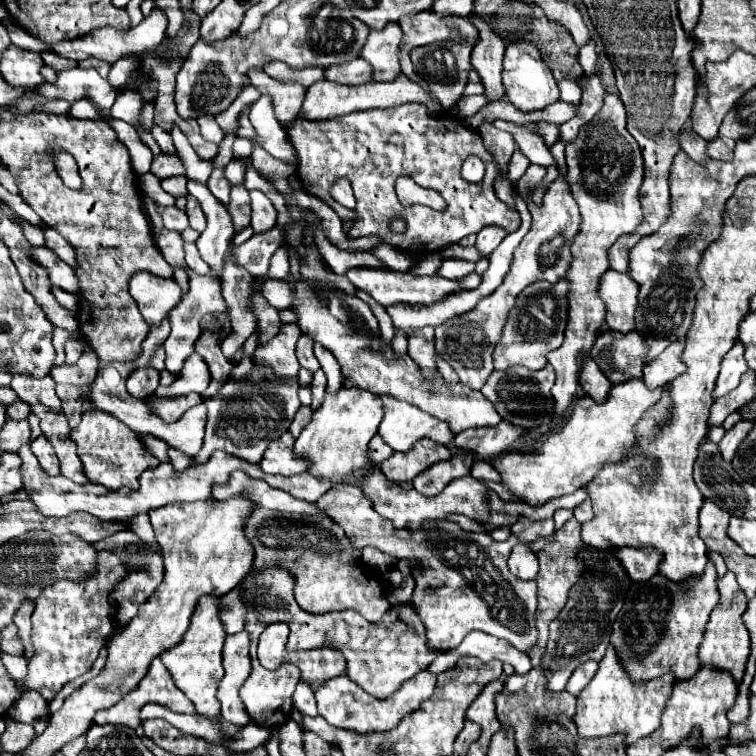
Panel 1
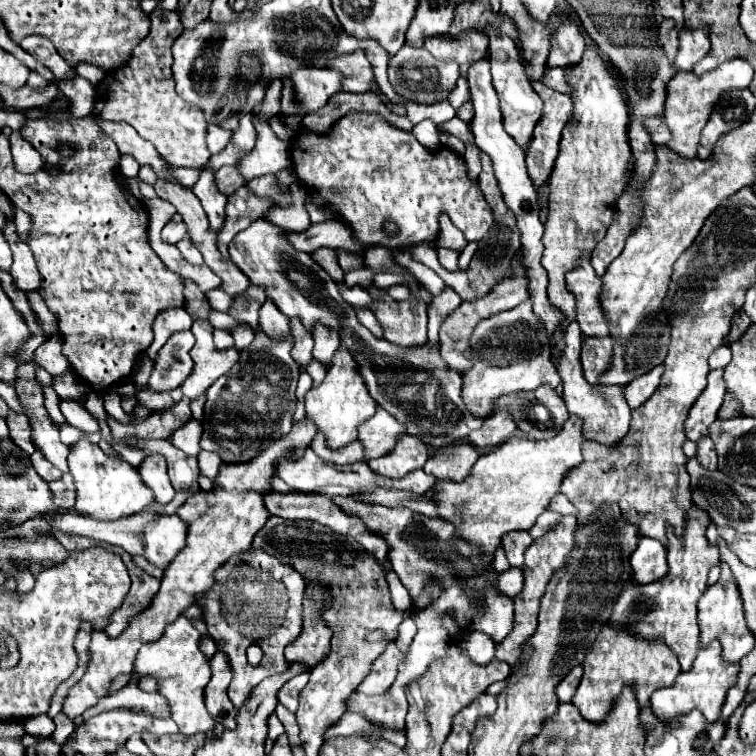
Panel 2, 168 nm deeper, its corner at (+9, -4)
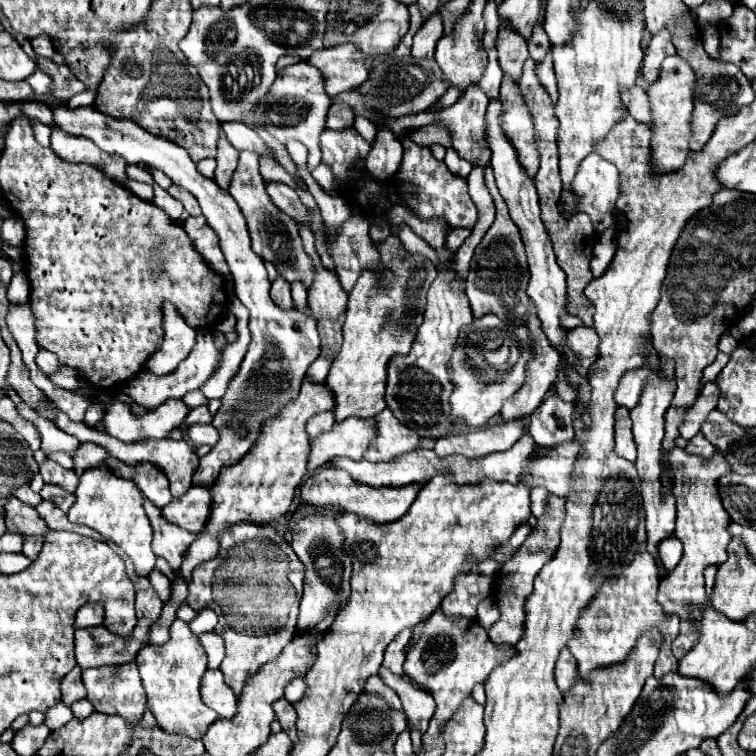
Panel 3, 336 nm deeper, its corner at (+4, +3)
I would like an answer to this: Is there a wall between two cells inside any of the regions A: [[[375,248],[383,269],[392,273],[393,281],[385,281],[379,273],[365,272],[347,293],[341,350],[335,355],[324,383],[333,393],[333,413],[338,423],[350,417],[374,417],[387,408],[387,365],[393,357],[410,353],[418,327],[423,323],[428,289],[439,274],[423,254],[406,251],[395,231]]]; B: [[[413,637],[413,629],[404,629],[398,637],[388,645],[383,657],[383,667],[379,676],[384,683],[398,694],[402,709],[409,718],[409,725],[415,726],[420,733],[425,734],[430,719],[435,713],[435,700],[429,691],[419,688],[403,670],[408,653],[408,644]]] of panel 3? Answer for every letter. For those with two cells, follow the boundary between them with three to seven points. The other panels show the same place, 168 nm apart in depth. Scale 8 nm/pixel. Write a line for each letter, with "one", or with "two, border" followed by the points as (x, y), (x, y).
A: one
B: two, border (383, 667), (399, 675), (415, 686)

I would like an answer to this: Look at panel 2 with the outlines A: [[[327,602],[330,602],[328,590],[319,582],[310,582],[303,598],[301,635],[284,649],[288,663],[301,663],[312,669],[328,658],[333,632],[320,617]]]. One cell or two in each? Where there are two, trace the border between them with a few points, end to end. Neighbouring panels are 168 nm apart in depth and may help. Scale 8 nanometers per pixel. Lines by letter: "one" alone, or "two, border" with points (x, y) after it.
A: one

